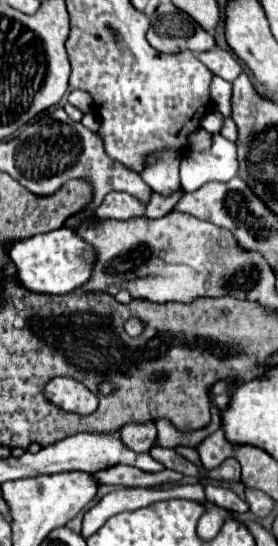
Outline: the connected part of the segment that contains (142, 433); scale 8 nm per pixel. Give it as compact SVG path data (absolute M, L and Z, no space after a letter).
M128 423L122 427L122 441L136 453L148 453L156 445L156 425Z

